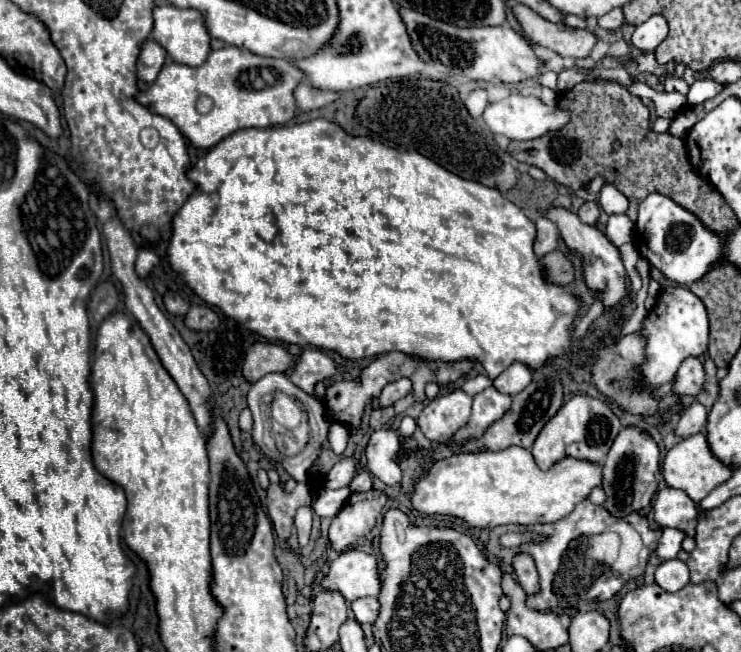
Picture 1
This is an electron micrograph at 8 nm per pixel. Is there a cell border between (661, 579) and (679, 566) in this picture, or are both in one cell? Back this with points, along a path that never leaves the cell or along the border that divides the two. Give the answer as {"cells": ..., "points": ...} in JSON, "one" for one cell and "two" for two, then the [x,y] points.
{"cells":"one","points":[[666,570]]}

